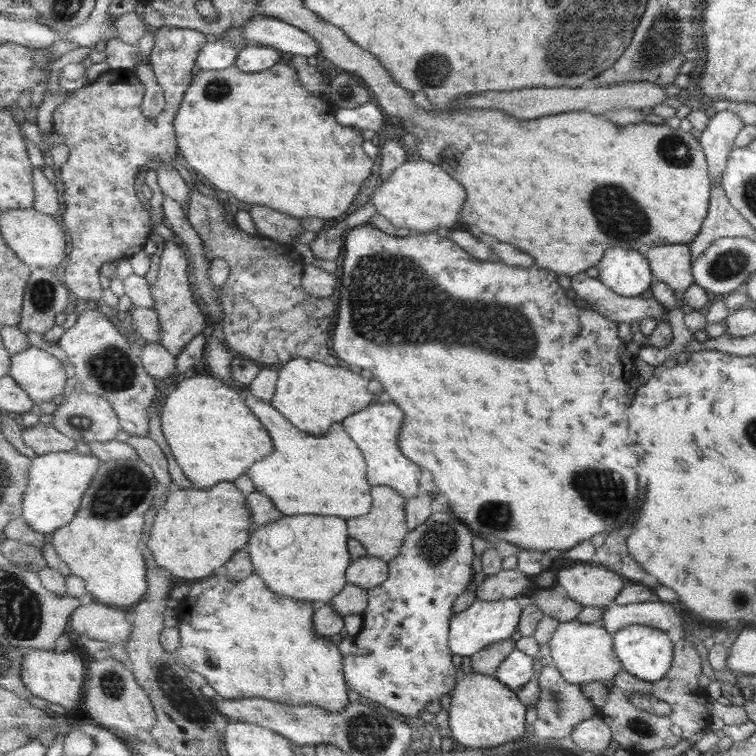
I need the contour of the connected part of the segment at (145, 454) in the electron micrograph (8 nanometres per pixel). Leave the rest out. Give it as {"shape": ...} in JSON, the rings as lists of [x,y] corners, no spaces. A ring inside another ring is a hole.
{"shape":[[[130,436],[127,442],[135,448],[141,461],[152,466],[156,480],[161,487],[167,486],[174,488],[174,485],[171,483],[171,474],[169,474],[167,456],[164,457],[161,446],[153,438],[149,438],[149,436]]]}

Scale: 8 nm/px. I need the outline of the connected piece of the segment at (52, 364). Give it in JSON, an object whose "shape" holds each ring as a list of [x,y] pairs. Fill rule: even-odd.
{"shape":[[[29,347],[23,352],[12,355],[12,368],[10,375],[18,382],[21,388],[24,388],[29,396],[34,400],[34,404],[41,404],[41,402],[57,403],[62,396],[68,391],[65,384],[67,384],[67,369],[63,366],[63,361],[55,358],[53,354],[49,354],[44,349]]]}

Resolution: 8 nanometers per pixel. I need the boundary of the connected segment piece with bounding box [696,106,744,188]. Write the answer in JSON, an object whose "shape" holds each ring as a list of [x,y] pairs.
{"shape":[[[730,106],[724,111],[716,112],[708,119],[706,127],[700,133],[696,133],[706,160],[711,188],[720,182],[727,153],[734,147],[733,139],[743,125]]]}

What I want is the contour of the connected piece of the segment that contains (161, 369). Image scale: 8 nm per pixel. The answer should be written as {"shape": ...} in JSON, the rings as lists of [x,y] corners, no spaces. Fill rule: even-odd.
{"shape":[[[142,342],[140,357],[144,367],[153,378],[169,378],[177,366],[177,355],[165,348],[160,342]]]}

